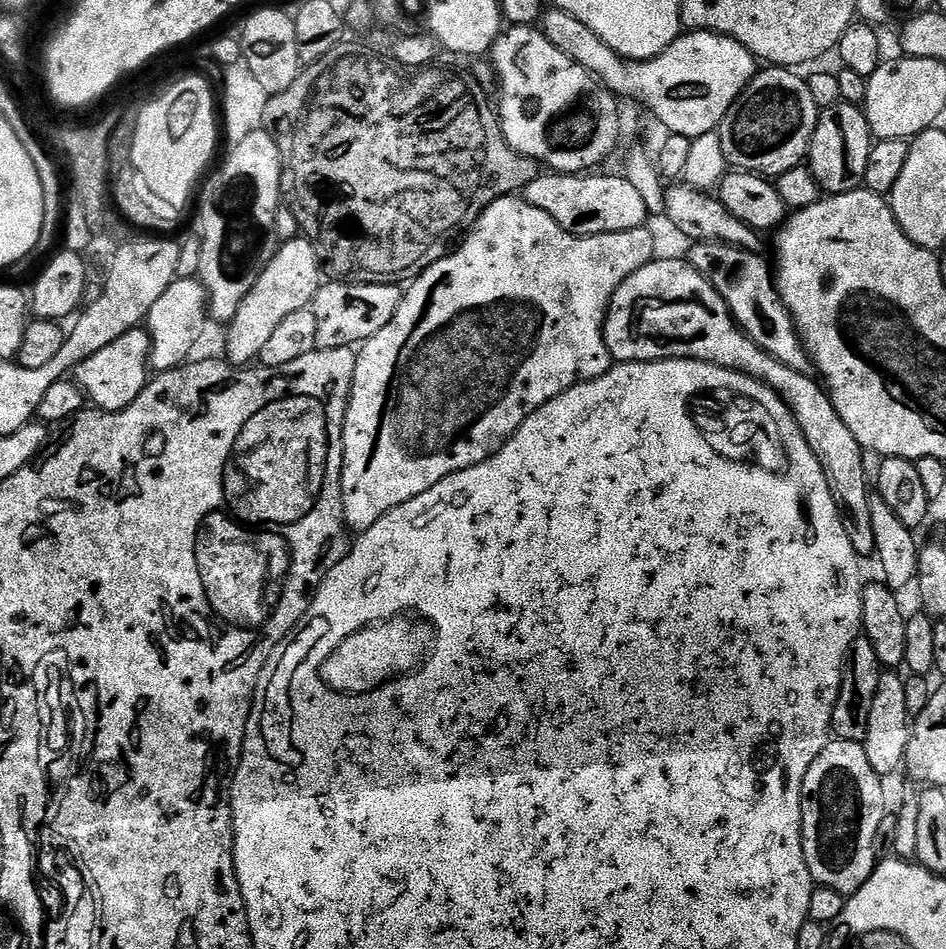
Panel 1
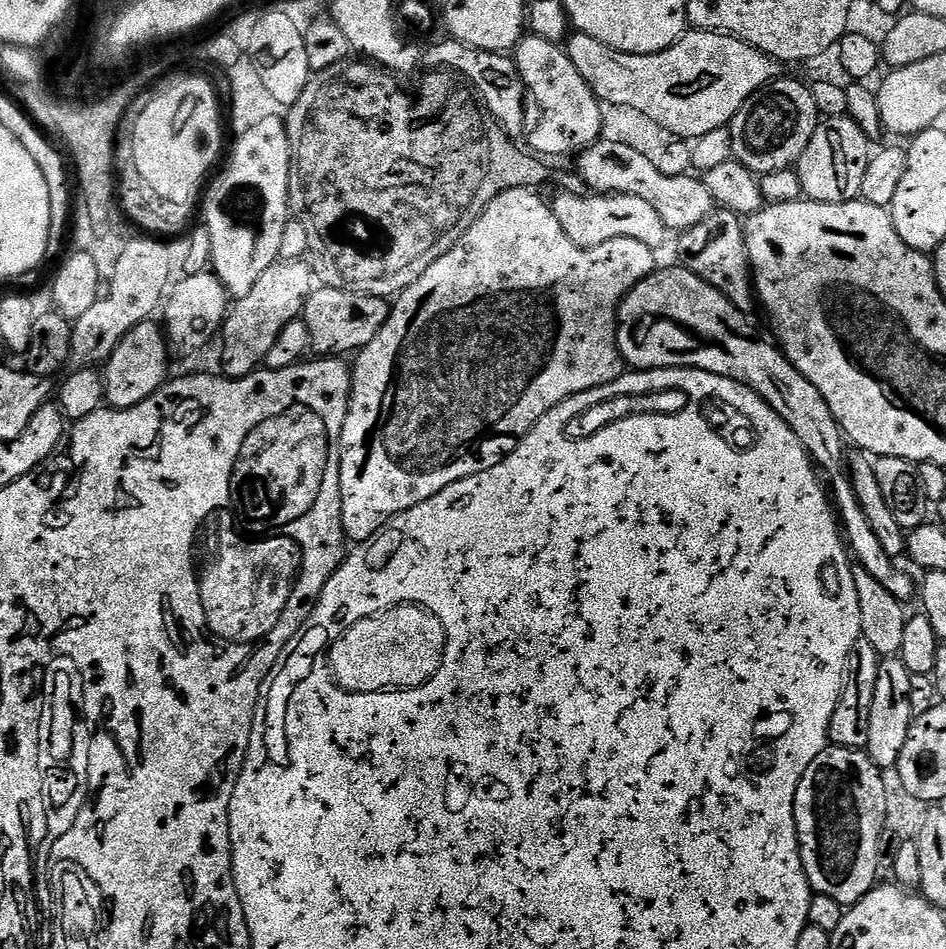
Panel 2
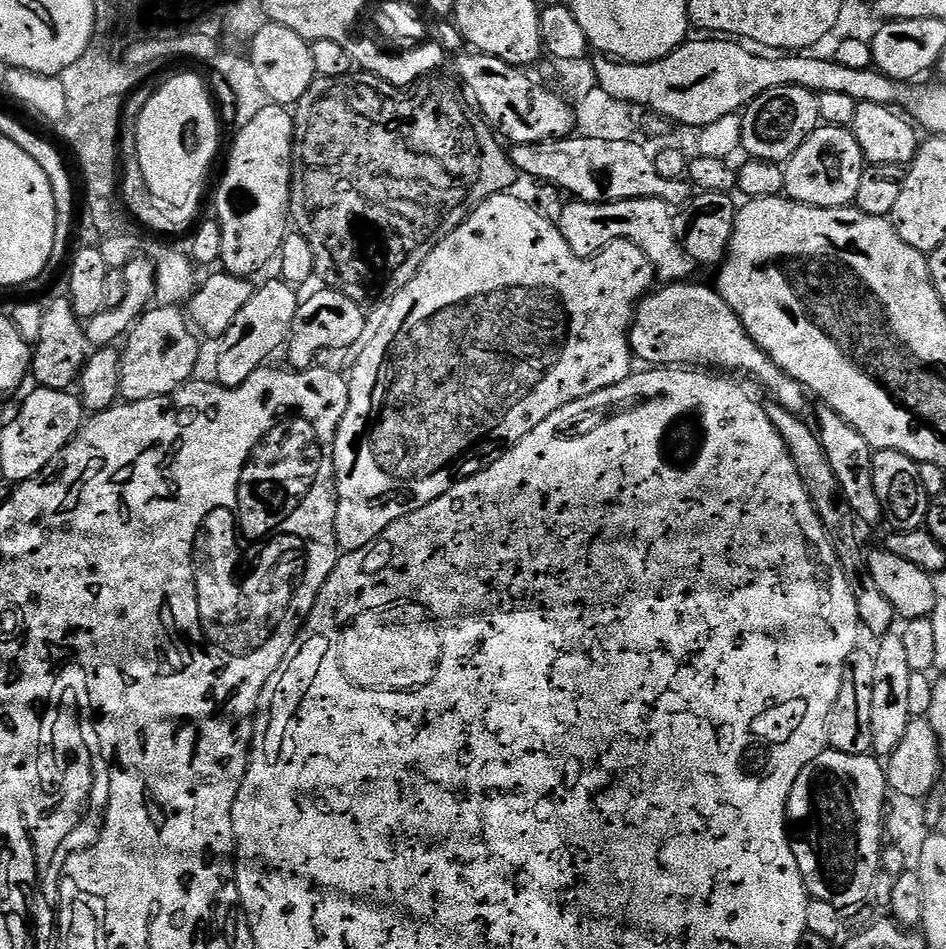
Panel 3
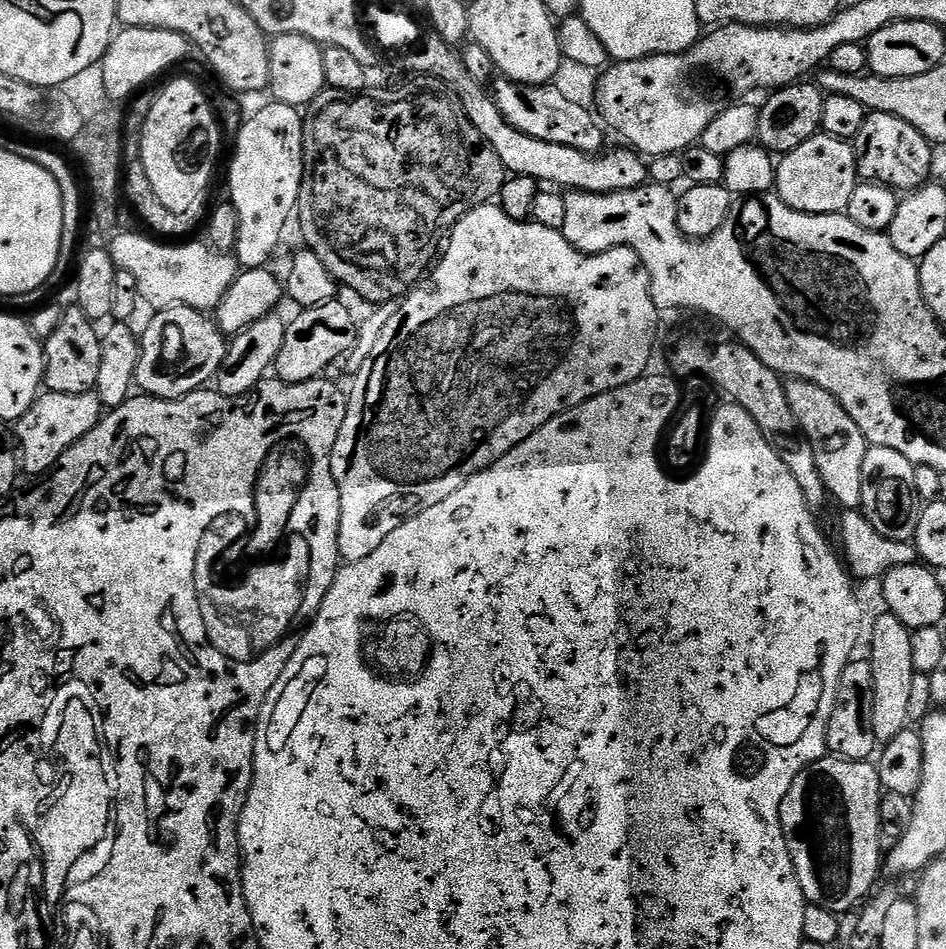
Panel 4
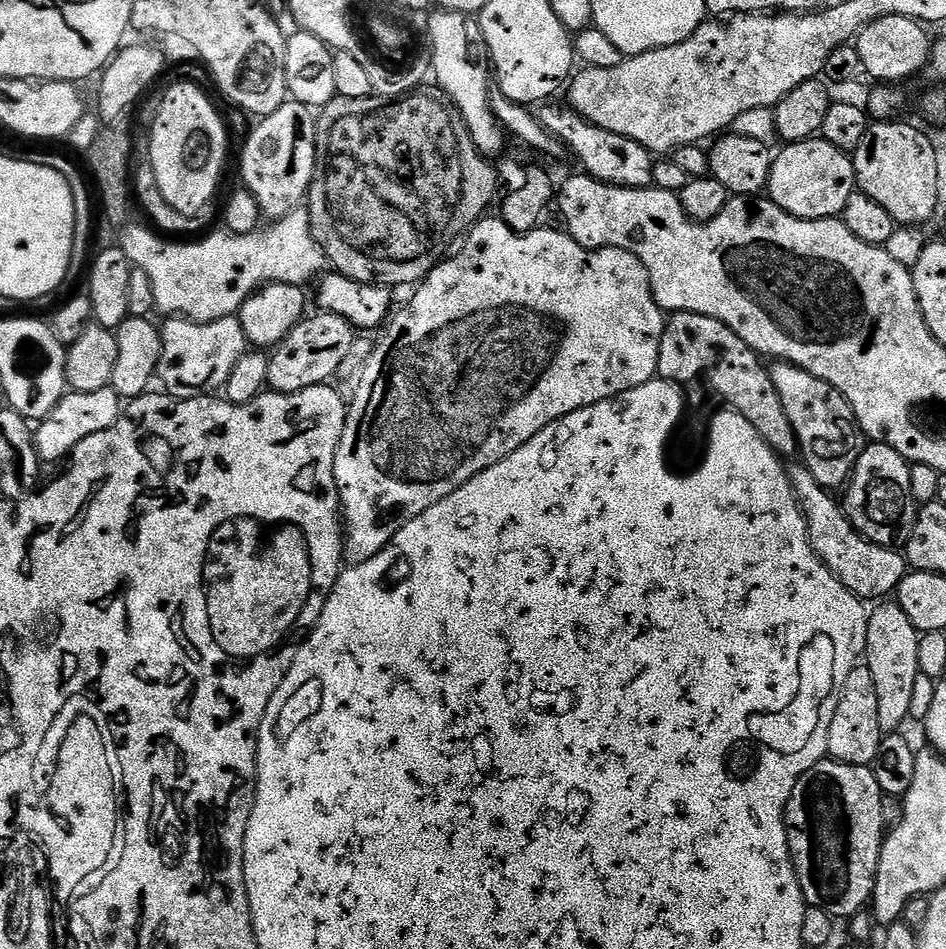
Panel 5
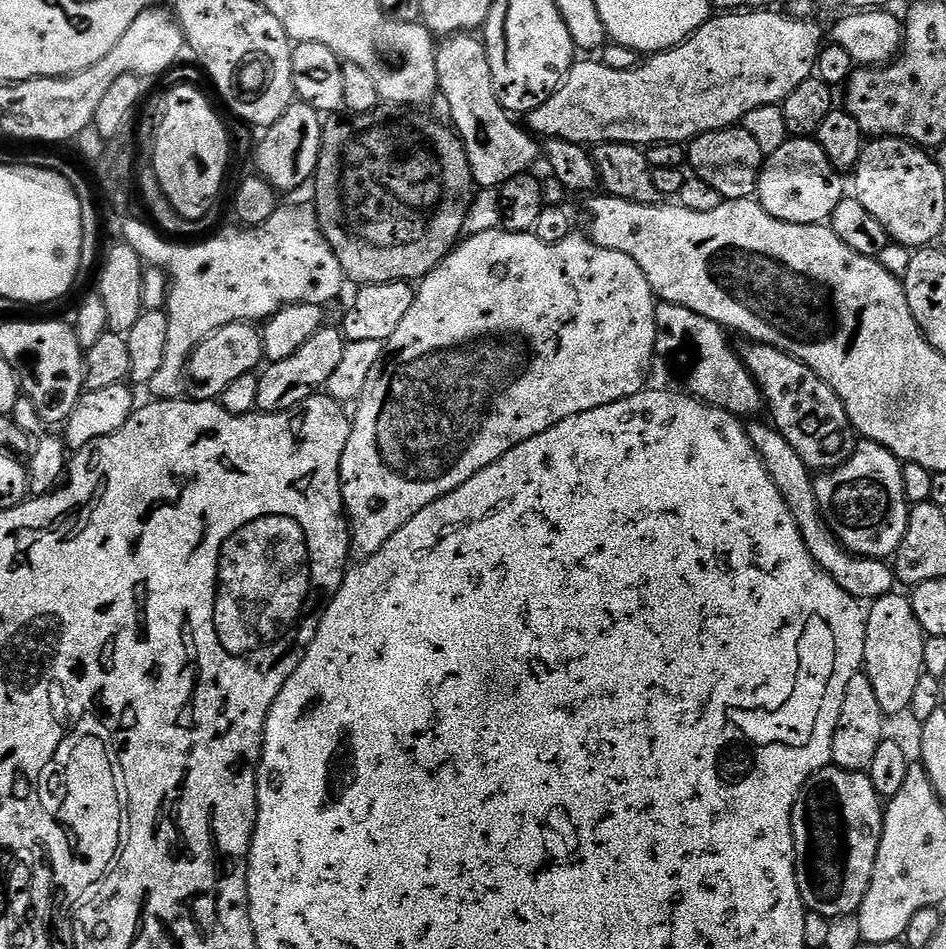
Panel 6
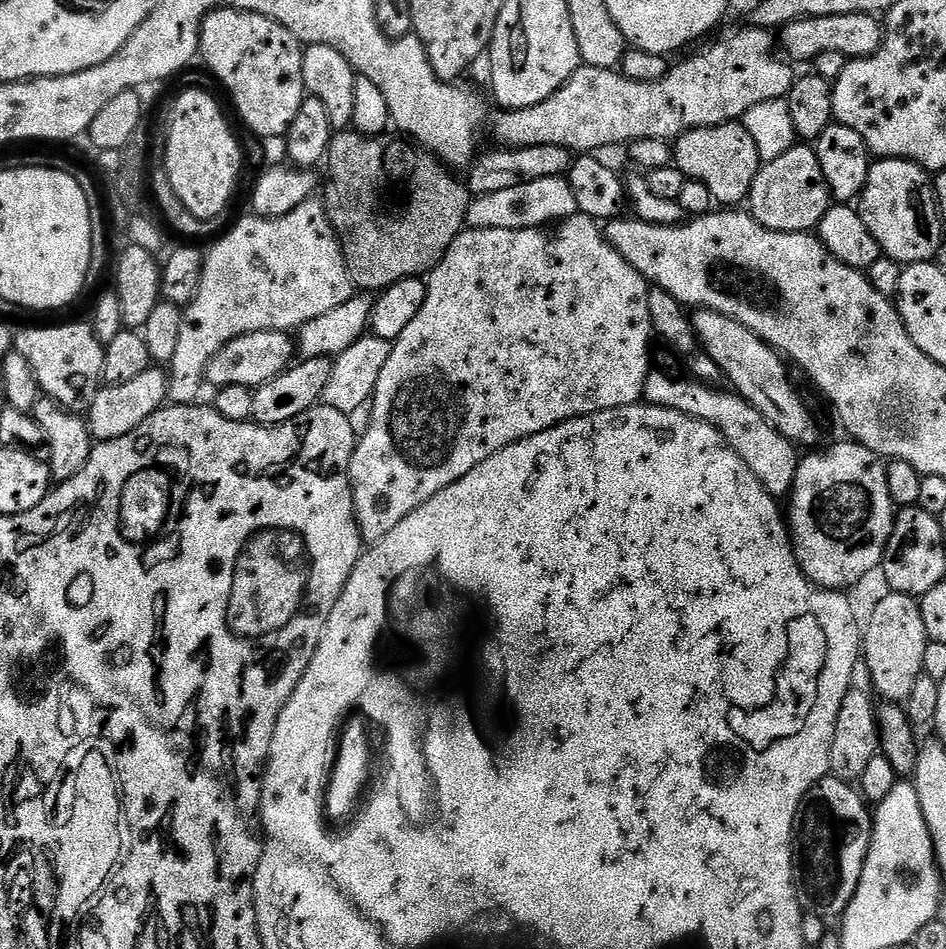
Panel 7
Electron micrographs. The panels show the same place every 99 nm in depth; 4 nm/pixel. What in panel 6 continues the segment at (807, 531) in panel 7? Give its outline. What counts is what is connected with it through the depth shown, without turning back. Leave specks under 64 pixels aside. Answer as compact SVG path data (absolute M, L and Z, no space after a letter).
M861 439L859 443L857 448L855 445L845 464L815 477L816 497L825 524L847 552L871 560L884 560L895 557L902 542L902 534L906 534L910 505L902 486L902 461L893 452L878 446L872 440Z

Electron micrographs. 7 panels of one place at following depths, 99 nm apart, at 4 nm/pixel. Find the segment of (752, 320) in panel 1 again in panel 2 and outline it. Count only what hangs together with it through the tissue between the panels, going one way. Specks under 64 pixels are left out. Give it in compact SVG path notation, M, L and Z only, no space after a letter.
M717 207L698 226L690 226L679 233L676 252L680 255L679 263L689 268L702 282L714 286L739 312L751 313L758 301L752 283L752 267L748 265L748 251L744 241L744 225L736 213Z

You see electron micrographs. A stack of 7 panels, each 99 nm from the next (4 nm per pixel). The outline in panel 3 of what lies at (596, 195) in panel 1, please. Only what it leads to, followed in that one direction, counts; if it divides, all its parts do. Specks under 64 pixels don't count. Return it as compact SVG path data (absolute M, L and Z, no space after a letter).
M623 200L609 204L568 202L560 212L558 227L562 238L579 256L594 256L616 240L628 240L641 248L656 267L656 275L664 282L684 282L694 271L690 257L676 240L674 212L661 200Z

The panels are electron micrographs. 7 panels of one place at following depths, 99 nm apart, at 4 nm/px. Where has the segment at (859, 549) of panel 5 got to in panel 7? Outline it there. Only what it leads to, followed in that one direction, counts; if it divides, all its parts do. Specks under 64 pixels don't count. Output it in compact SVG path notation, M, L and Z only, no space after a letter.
M649 371L644 383L644 400L713 424L723 434L726 443L736 451L738 458L742 458L742 462L746 462L746 466L750 466L753 474L763 482L764 489L771 496L787 497L792 491L792 483L801 462L801 457L796 456L797 445L778 434L774 425L766 422L766 418L762 418L762 414L758 414L758 410L754 410L750 402L746 402L735 392L723 392L716 388L720 386L695 378L687 379L679 380L678 377L667 376L664 372Z

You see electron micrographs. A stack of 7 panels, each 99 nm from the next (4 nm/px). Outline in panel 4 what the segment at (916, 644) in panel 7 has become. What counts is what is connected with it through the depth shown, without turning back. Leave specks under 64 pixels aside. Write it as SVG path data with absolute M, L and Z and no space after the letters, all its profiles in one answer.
M883 615L877 618L876 625L872 628L872 653L870 653L870 659L874 670L874 734L877 741L887 742L909 727L910 686L913 685L914 678L918 673L914 666L913 651L910 650L912 632L897 616Z

